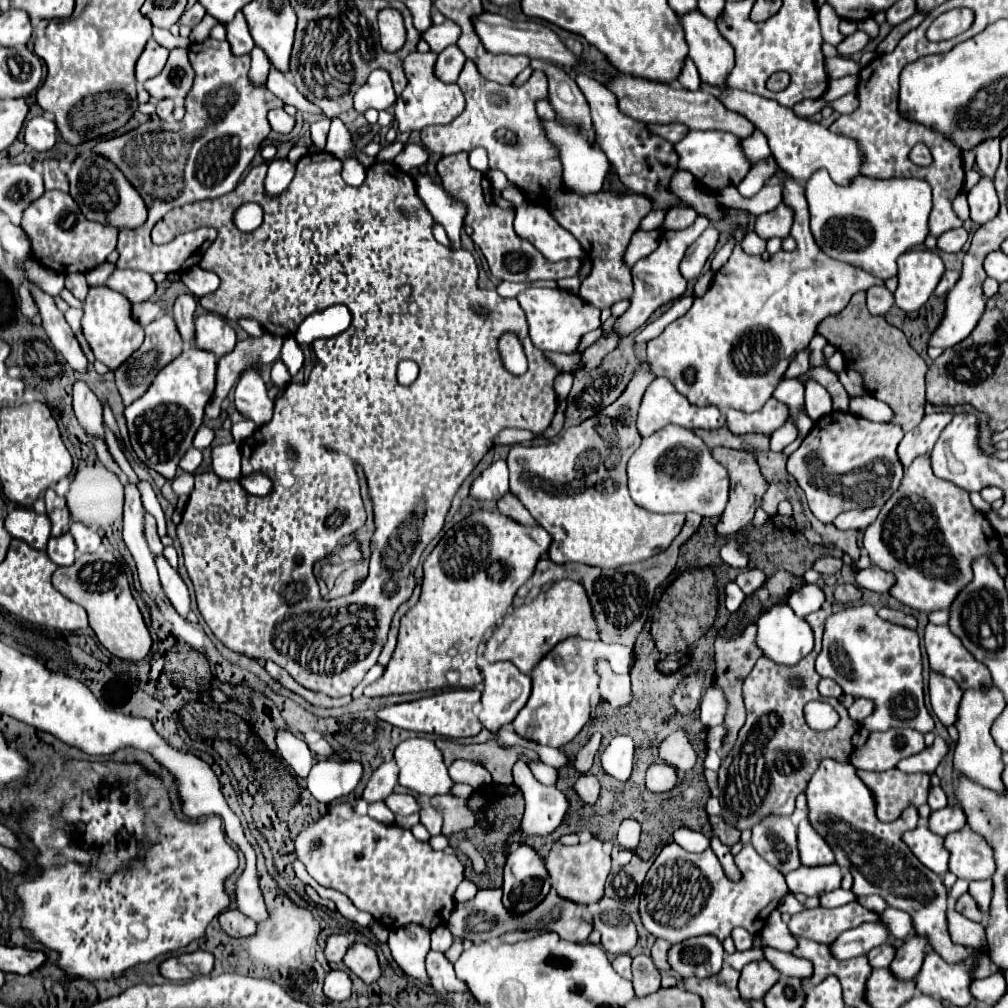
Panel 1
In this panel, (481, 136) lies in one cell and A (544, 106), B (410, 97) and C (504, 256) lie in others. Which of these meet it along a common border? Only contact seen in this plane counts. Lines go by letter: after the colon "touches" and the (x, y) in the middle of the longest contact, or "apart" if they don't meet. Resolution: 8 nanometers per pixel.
A: touches (535, 109)
B: touches (456, 116)
C: touches (453, 153)

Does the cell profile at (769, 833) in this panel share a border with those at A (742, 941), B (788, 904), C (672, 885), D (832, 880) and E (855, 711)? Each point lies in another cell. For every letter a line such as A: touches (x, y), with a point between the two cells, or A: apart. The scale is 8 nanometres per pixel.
A: apart
B: apart
C: touches (766, 860)
D: touches (793, 870)
E: apart

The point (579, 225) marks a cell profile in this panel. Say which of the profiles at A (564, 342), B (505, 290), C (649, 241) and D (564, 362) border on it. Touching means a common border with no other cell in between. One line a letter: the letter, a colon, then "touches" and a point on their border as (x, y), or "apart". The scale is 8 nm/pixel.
A: touches (588, 302)
B: apart
C: touches (625, 250)
D: apart

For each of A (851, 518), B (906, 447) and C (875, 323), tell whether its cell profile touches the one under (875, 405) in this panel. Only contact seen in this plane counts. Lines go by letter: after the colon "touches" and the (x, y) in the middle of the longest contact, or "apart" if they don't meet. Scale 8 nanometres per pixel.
A: apart
B: apart
C: touches (886, 403)

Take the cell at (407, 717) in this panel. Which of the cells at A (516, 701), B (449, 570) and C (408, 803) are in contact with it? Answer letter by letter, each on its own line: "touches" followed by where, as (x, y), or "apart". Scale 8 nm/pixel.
A: touches (477, 709)
B: touches (459, 687)
C: apart

